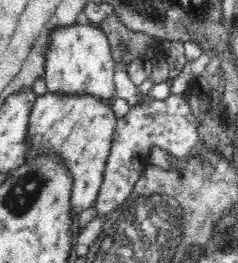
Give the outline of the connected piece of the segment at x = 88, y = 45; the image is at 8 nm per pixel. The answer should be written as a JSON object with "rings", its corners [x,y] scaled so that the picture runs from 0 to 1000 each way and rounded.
{"rings":[[[332,84],[286,99],[223,106],[202,133],[189,198],[185,300],[206,350],[248,357],[374,357],[424,384],[483,376],[479,278],[487,232],[454,141],[429,106]]]}

